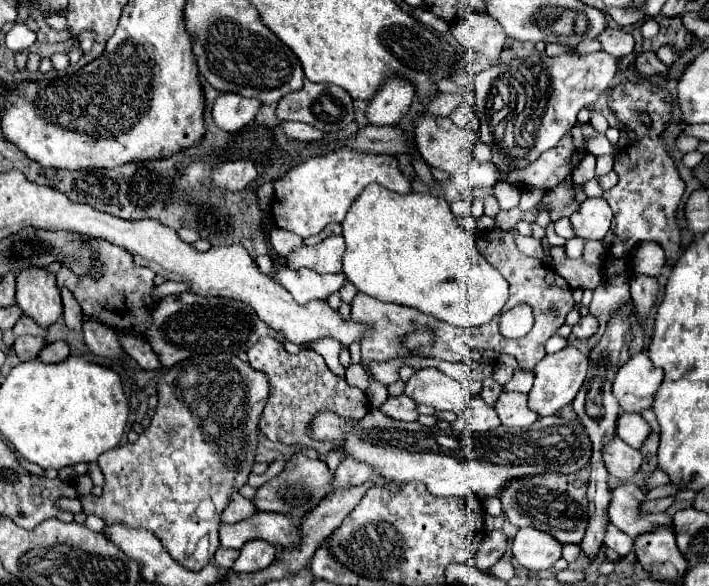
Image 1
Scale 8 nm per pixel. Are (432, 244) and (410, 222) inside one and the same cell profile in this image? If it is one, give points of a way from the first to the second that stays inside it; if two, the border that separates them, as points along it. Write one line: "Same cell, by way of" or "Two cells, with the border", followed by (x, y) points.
Same cell, by way of (427, 227)

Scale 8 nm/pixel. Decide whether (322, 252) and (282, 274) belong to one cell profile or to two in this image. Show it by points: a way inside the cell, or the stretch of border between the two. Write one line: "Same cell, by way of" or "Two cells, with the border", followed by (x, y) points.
Two cells, with the border (286, 265), (293, 269), (300, 269), (305, 267), (311, 268), (312, 270), (315, 270), (319, 273), (342, 273)

